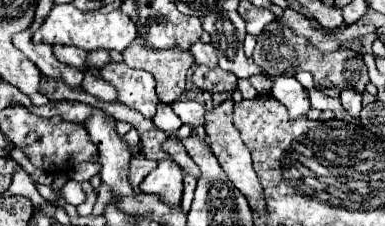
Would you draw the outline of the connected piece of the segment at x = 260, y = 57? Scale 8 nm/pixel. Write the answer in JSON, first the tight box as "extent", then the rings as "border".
{"extent":[253,22,367,96],"border":[[[271,22],[259,36],[257,36],[257,46],[253,52],[255,64],[269,76],[295,76],[301,70],[307,70],[313,74],[315,82],[319,84],[323,78],[327,78],[333,88],[327,88],[329,96],[337,96],[343,88],[353,88],[355,92],[365,92],[365,84],[361,78],[367,76],[367,66],[363,62],[363,56],[353,52],[353,50],[337,50],[337,52],[321,52],[305,38],[297,38],[289,28],[279,26],[277,22]]]}

